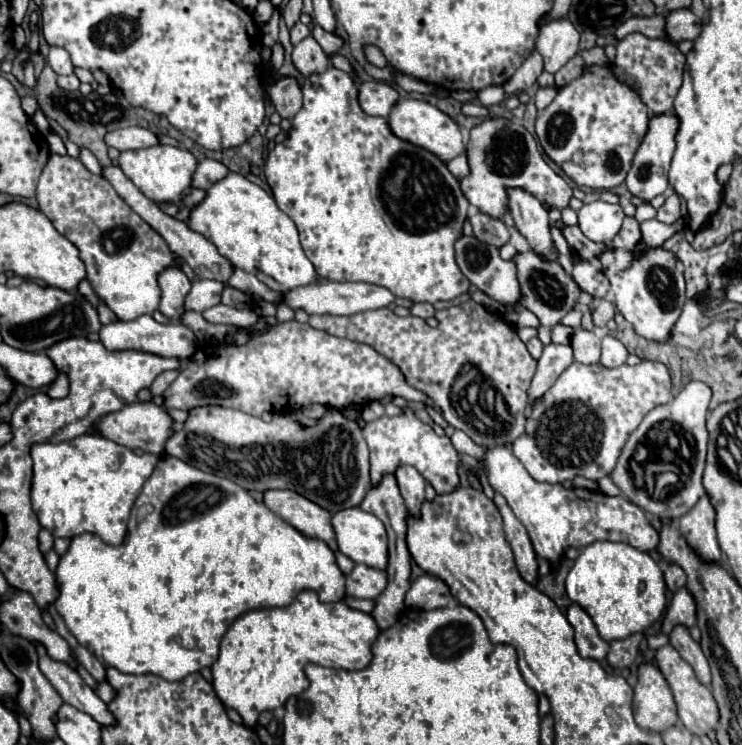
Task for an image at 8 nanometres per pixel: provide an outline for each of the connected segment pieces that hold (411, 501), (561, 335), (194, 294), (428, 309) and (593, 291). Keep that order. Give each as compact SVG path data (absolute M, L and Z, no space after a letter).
M400 465L400 469L396 469L394 475L408 511L418 515L418 509L424 501L424 477L420 477L420 473L412 469L412 465Z
M554 325L552 329L552 343L570 343L572 337L572 329L564 327L564 325Z
M198 279L192 283L192 291L186 297L186 311L206 311L220 303L220 293L224 289L224 283L210 281L210 279Z
M414 303L414 305L410 307L410 313L412 313L414 317L428 319L428 317L432 317L432 315L434 315L434 307L432 307L430 303Z
M576 261L572 277L582 291L586 291L588 295L592 295L596 299L604 299L610 289L606 275L598 269L598 265L588 263L588 261Z

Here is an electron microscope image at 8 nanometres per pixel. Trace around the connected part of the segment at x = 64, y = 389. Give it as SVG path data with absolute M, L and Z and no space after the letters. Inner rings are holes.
M59 373L58 378L49 387L47 394L54 399L65 398L69 394L69 381L65 373Z

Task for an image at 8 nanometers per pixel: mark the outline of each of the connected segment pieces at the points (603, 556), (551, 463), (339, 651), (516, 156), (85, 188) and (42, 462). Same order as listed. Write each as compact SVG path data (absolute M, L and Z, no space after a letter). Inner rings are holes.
M594 541L574 561L566 577L566 593L594 621L604 641L624 639L648 629L660 619L666 607L666 587L662 569L650 553L638 551L628 543Z
M658 361L616 369L572 363L536 401L526 419L526 431L512 443L512 451L536 481L564 483L578 475L598 481L614 469L626 439L644 415L668 403L670 395L670 371Z
M302 591L288 609L258 609L240 615L220 643L220 655L212 665L212 687L220 697L222 705L234 709L244 719L244 725L254 727L258 715L262 711L274 711L284 707L288 697L300 695L308 687L308 679L304 675L306 663L316 663L332 669L364 669L370 659L370 647L378 635L378 627L368 613L350 609L346 603L320 603L314 591Z
M486 119L470 131L468 143L470 175L460 179L464 197L490 217L502 217L506 211L506 189L522 187L542 201L546 209L564 209L572 197L570 185L556 175L542 159L534 137L516 119Z
M50 153L36 189L36 201L40 211L52 221L52 225L80 251L80 259L86 265L86 279L90 281L96 297L106 303L120 321L134 321L144 313L154 313L160 301L158 273L174 265L176 255L170 251L166 241L138 215L126 201L112 189L112 185L102 177L90 173L78 159L70 155Z
M86 433L62 443L34 443L30 455L34 461L32 509L38 515L38 521L44 529L48 529L54 537L68 537L68 539L80 533L94 533L108 545L122 545L126 537L130 509L144 481L154 471L154 465L158 461L156 455L150 455L150 453L136 455L128 447L122 447L94 433Z

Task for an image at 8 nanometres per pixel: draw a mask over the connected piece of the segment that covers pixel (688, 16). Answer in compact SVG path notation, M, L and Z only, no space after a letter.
M678 9L666 15L666 37L672 43L680 43L684 39L694 41L700 35L700 31L702 23L690 9Z

